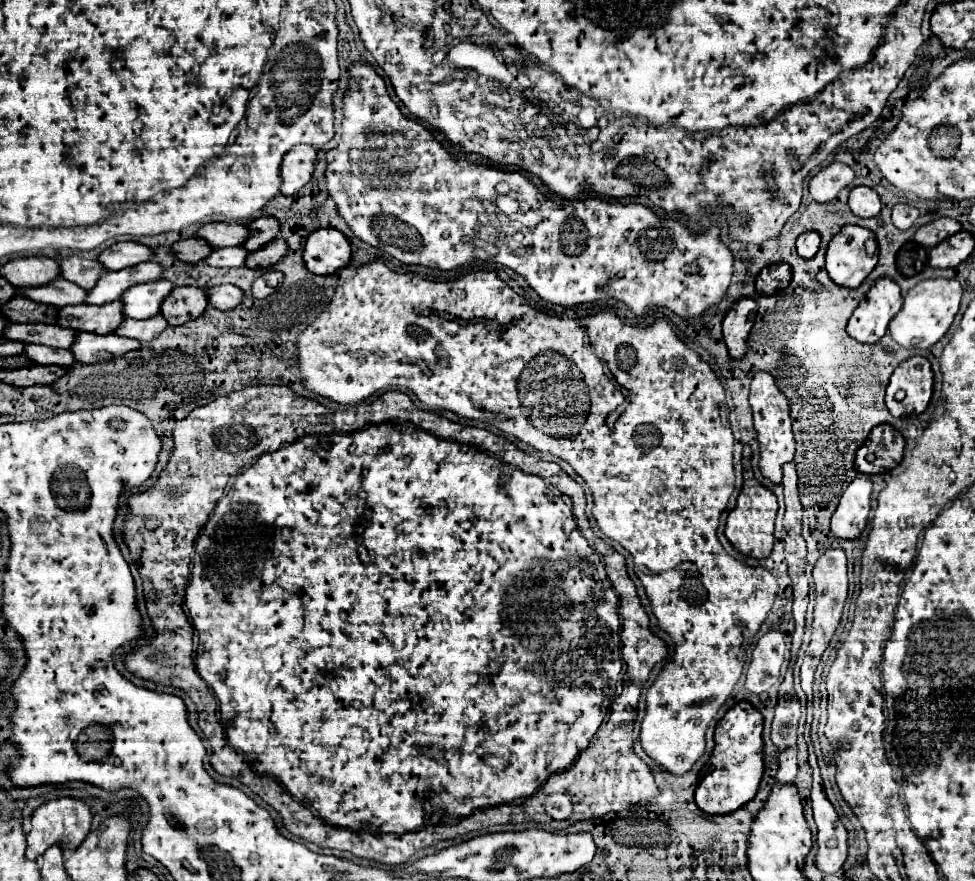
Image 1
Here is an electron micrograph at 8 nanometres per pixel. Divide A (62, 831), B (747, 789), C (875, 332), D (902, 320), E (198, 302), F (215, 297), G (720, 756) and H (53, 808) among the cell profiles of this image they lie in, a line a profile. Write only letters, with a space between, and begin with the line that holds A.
A H
B G
C
D
E
F

